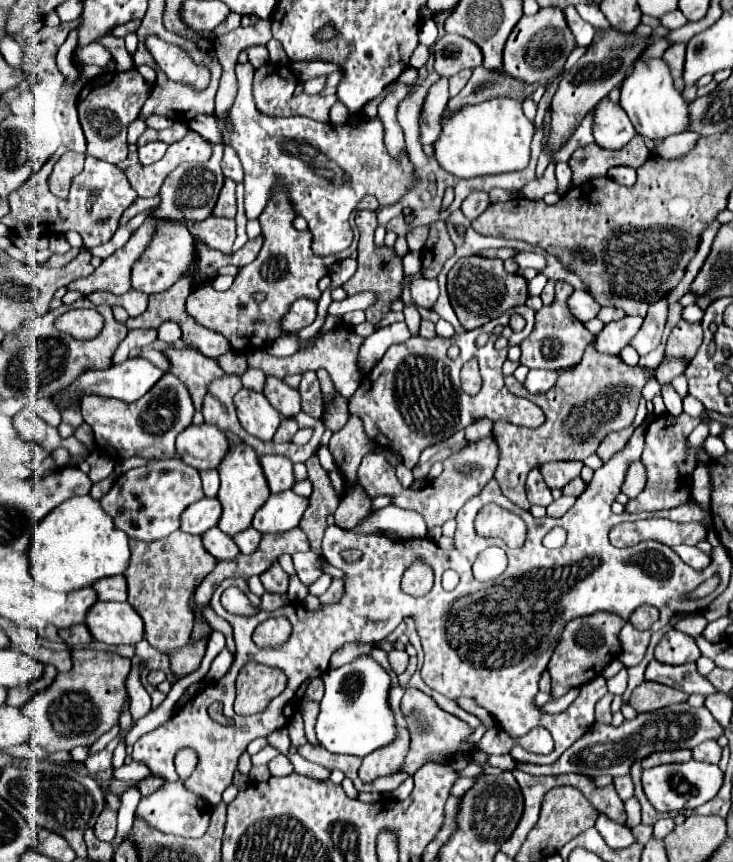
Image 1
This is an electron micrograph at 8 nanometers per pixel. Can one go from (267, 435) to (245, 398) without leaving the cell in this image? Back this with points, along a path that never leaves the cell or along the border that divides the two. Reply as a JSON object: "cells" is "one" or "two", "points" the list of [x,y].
{"cells":"one","points":[[261,414]]}

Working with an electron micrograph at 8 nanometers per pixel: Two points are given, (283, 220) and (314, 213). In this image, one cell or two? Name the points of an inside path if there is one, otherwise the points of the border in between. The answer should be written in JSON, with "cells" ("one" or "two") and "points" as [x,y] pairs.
{"cells":"two","points":[[258,219],[270,201],[274,188],[278,186],[286,186],[288,200],[290,200],[296,216]]}

